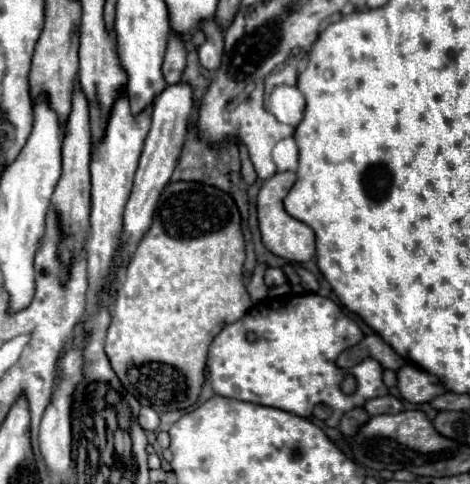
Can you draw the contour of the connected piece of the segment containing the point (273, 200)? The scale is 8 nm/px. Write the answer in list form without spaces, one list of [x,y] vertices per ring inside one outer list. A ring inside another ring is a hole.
[[[287,171],[287,173],[275,173],[273,177],[269,177],[259,195],[257,195],[257,219],[259,219],[259,231],[261,231],[261,241],[263,245],[289,261],[297,261],[297,263],[305,263],[315,255],[315,235],[313,229],[297,219],[293,219],[285,209],[283,209],[283,199],[289,193],[289,189],[293,187],[293,183],[297,181],[297,175]]]

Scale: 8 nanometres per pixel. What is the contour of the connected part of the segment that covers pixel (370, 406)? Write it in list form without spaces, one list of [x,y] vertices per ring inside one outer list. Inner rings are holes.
[[[391,395],[369,399],[363,407],[365,407],[365,411],[367,411],[369,415],[381,415],[381,413],[397,413],[397,411],[401,411],[399,399],[395,399],[395,397],[391,397]]]

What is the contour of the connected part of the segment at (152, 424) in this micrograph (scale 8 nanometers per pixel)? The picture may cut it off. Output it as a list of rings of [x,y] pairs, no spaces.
[[[141,407],[137,421],[145,431],[155,431],[159,427],[159,415],[151,407]]]

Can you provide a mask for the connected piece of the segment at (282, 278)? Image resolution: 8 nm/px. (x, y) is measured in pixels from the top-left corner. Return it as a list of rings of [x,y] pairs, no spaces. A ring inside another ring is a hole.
[[[267,267],[267,271],[265,271],[265,285],[267,287],[279,287],[279,285],[285,285],[289,279],[287,279],[287,275],[285,275],[285,271],[283,269],[279,269],[279,267]]]

